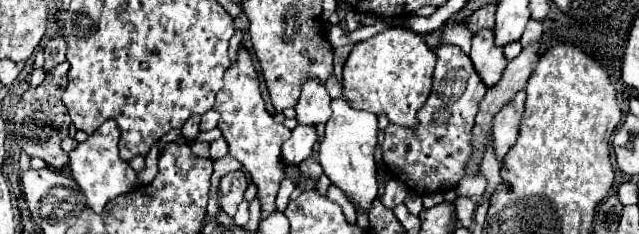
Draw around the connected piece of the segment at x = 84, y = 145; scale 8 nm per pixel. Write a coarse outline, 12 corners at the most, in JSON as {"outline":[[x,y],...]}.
{"outline":[[103,122],[69,154],[71,174],[97,214],[137,186],[119,158],[119,126]]}

